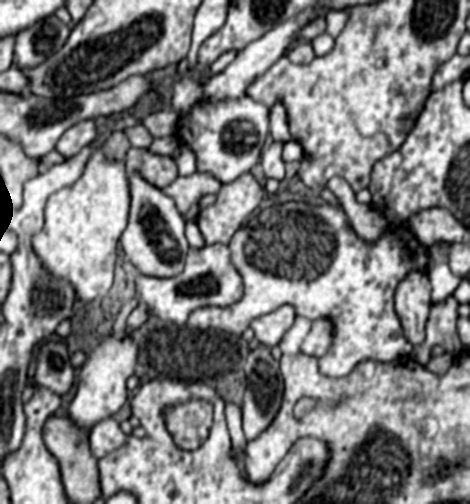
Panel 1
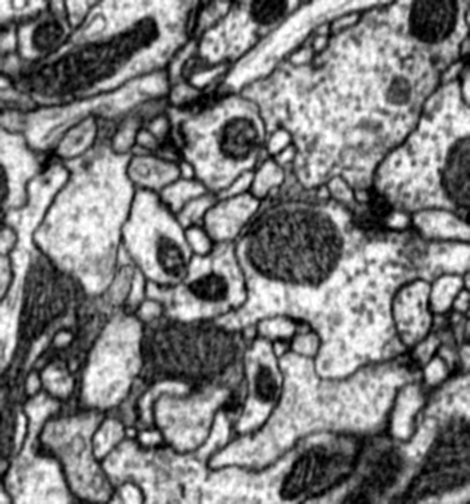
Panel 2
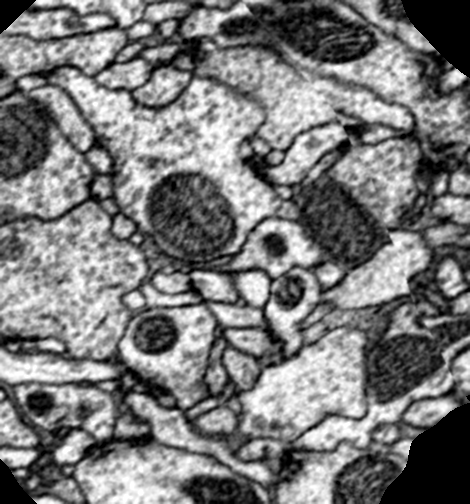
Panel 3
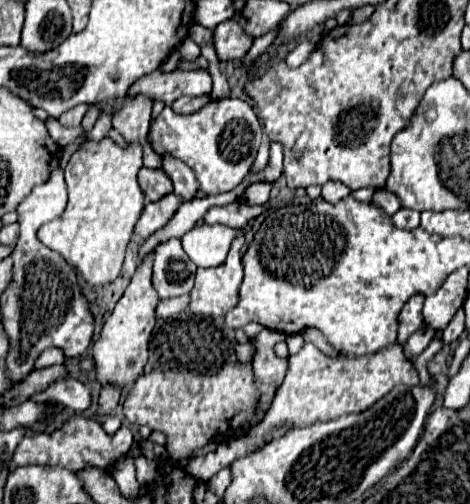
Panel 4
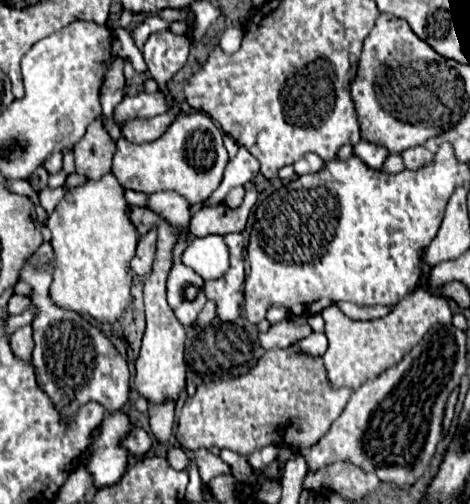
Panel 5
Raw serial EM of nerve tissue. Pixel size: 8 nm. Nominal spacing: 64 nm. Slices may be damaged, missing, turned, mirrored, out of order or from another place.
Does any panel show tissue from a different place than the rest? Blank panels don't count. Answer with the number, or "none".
none

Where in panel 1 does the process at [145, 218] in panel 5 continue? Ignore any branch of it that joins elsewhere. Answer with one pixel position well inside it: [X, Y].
[160, 171]

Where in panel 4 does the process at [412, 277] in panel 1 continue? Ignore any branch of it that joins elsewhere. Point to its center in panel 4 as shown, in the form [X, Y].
[317, 389]

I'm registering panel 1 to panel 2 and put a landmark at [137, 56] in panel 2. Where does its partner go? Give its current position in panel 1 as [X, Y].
[137, 56]

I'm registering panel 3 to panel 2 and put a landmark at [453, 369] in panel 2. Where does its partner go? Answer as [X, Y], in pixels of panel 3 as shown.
[172, 19]

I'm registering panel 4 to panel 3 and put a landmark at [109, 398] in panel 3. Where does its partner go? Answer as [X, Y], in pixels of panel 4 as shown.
[222, 62]

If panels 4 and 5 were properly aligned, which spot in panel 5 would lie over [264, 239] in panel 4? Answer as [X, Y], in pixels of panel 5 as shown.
[258, 230]

